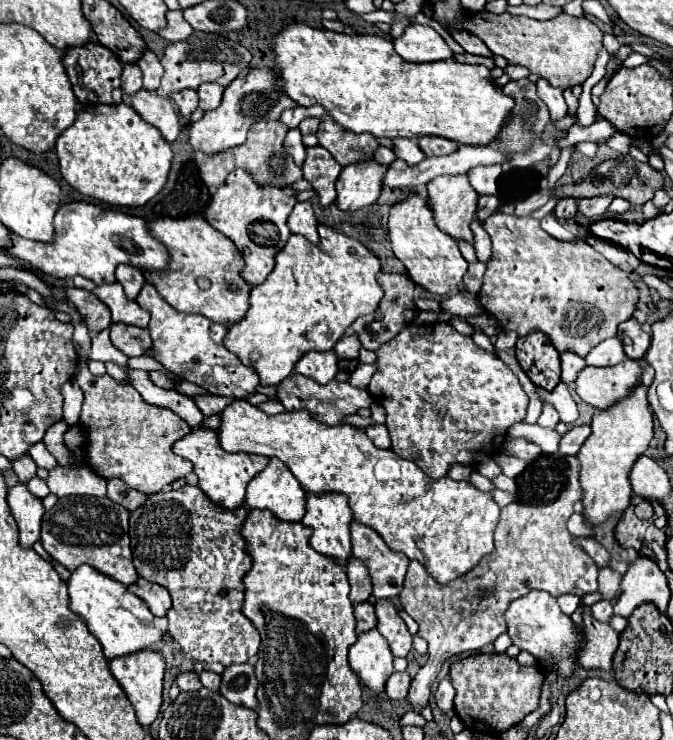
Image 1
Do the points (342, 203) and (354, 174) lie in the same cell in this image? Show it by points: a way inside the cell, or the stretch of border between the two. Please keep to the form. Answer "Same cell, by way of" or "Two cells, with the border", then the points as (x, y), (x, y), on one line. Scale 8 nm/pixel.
Same cell, by way of (346, 201), (353, 187)

